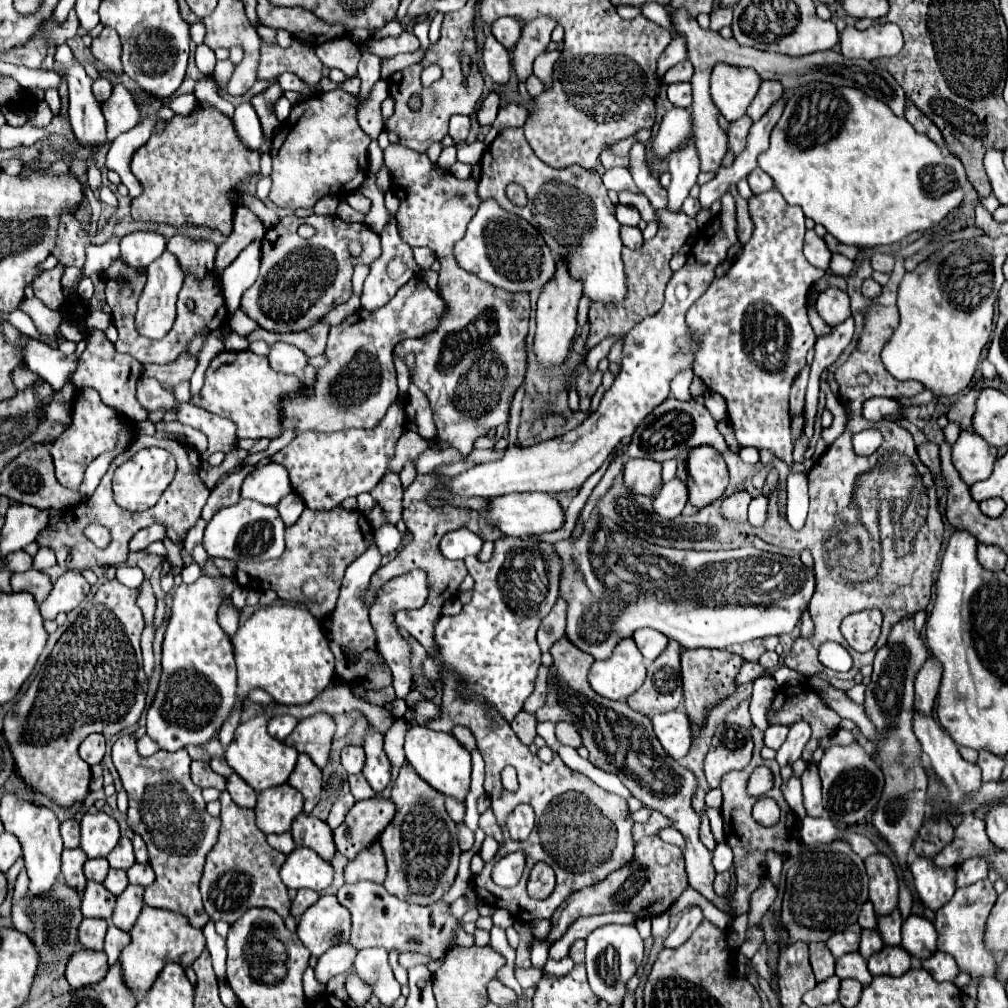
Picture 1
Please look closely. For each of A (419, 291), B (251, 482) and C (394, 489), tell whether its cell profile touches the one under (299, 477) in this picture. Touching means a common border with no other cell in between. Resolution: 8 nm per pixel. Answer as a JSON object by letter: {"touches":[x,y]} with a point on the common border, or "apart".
{"A":{"touches":[351,428]},"B":{"touches":[286,471]},"C":{"touches":[379,481]}}

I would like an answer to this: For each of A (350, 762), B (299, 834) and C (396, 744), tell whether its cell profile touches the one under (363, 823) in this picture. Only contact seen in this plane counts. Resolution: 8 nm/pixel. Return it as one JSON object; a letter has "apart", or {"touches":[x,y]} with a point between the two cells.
{"A":"apart","B":{"touches":[333,841]},"C":"apart"}

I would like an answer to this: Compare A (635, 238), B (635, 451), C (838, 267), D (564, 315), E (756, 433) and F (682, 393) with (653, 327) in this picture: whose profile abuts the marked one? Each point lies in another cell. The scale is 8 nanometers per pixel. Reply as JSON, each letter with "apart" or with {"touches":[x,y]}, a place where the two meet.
{"A":"apart","B":{"touches":[650,413]},"C":"apart","D":"apart","E":{"touches":[687,325]},"F":{"touches":[674,376]}}

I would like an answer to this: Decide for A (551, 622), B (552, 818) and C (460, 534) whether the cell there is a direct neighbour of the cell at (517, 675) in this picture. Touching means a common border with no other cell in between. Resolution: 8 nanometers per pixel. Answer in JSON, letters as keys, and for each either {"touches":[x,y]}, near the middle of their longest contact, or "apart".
{"A":{"touches":[540,624]},"B":{"touches":[474,700]},"C":{"touches":[470,555]}}

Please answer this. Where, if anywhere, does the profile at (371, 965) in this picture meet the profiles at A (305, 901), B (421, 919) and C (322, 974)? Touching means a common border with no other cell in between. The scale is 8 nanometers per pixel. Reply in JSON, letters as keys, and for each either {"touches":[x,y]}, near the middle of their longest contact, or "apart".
{"A":"apart","B":{"touches":[374,946]},"C":{"touches":[354,958]}}

